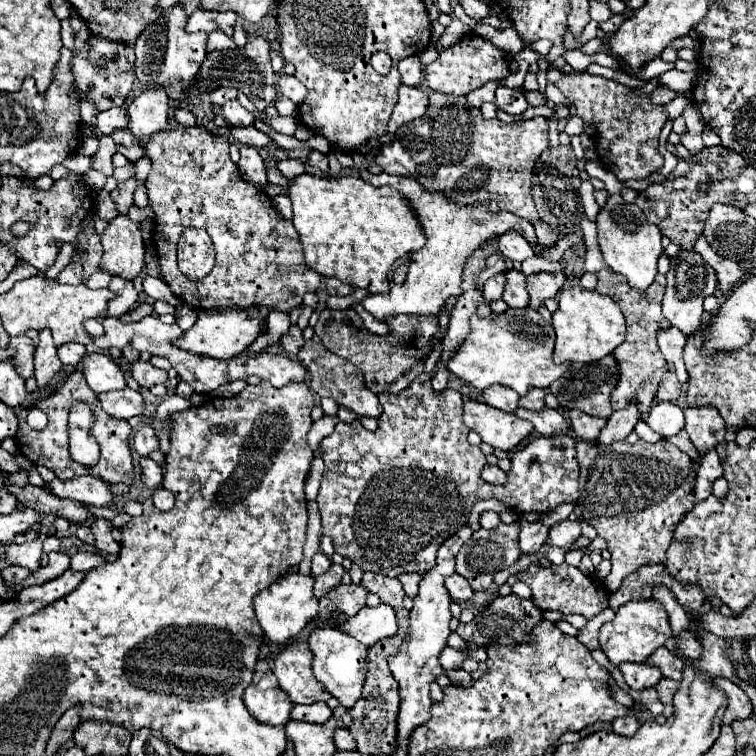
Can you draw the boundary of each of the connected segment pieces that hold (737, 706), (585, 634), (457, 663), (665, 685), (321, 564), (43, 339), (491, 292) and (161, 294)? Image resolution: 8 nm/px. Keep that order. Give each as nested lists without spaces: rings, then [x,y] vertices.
[[[714,678],[712,686],[722,690],[728,698],[728,708],[726,708],[724,718],[722,718],[724,724],[732,724],[734,720],[742,720],[742,718],[748,718],[752,714],[750,698],[746,696],[746,692],[738,684],[734,684],[726,678]]]
[[[610,607],[606,608],[600,614],[589,620],[585,628],[579,630],[576,638],[590,651],[600,649],[599,629],[602,624],[610,619],[613,619],[614,616],[615,612]]]
[[[446,646],[446,648],[442,650],[442,654],[440,654],[440,662],[442,662],[444,670],[450,670],[450,668],[462,668],[462,662],[464,662],[466,658],[474,658],[476,662],[486,660],[486,656],[482,656],[482,648],[472,652],[472,650],[466,650],[466,648],[456,650],[456,648]]]
[[[662,678],[656,686],[656,692],[658,692],[658,698],[660,702],[664,704],[664,716],[670,718],[674,714],[674,704],[672,704],[672,698],[676,694],[676,690],[680,688],[680,684],[676,680],[670,680],[670,678]]]
[[[316,552],[314,558],[312,558],[312,576],[318,576],[318,574],[324,574],[328,568],[330,568],[330,558],[322,552]]]
[[[44,328],[40,332],[40,344],[38,344],[36,354],[34,354],[34,378],[36,378],[38,386],[46,386],[50,382],[50,378],[60,368],[62,368],[62,362],[56,354],[52,332],[48,328]]]
[[[498,274],[498,278],[490,278],[490,282],[486,282],[486,286],[484,286],[484,290],[482,290],[484,302],[490,304],[494,300],[500,300],[502,292],[504,292],[504,274]]]
[[[146,278],[144,280],[144,292],[154,298],[154,300],[162,300],[162,302],[168,302],[172,306],[176,306],[176,296],[168,290],[166,282],[162,282],[160,278]]]

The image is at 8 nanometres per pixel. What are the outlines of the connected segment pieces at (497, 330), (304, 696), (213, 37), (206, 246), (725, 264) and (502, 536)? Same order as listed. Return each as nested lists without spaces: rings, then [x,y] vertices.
[[[510,308],[496,322],[474,316],[470,326],[472,332],[458,348],[456,356],[450,358],[448,370],[478,390],[502,384],[514,388],[520,396],[526,396],[530,388],[548,390],[550,384],[562,378],[570,368],[570,362],[554,364],[554,330],[536,310]]]
[[[308,642],[288,644],[274,660],[274,674],[280,688],[294,704],[312,704],[330,700],[328,690],[312,674],[312,654]]]
[[[214,30],[210,36],[208,36],[208,52],[212,50],[232,50],[236,44],[230,36],[226,36],[222,30]]]
[[[186,228],[178,242],[178,266],[194,280],[204,278],[214,268],[216,252],[206,230]]]
[[[702,236],[698,238],[694,250],[714,268],[714,272],[716,272],[716,276],[718,276],[718,288],[720,288],[724,294],[732,292],[732,288],[740,282],[740,278],[754,274],[754,268],[752,268],[752,266],[740,266],[740,264],[734,262],[734,260],[728,260],[728,258],[722,258],[722,256],[714,254],[714,252],[710,250],[710,246],[706,246],[706,240],[704,240]]]
[[[498,524],[494,530],[476,530],[474,538],[470,538],[470,542],[466,542],[466,546],[462,546],[462,550],[456,556],[456,572],[462,574],[464,578],[470,580],[474,590],[486,590],[492,584],[492,578],[496,572],[510,568],[520,556],[520,546],[518,546],[518,534],[520,534],[520,524]]]

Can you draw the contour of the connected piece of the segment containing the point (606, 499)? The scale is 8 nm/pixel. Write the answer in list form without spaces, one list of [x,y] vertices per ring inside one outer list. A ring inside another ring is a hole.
[[[638,440],[636,444],[614,442],[610,446],[578,442],[578,464],[580,464],[580,498],[578,504],[582,508],[582,518],[596,528],[598,536],[608,542],[608,552],[612,554],[612,572],[604,578],[604,586],[608,592],[616,592],[620,588],[626,574],[636,572],[644,564],[666,562],[666,550],[670,546],[672,534],[682,520],[684,514],[692,510],[698,502],[694,496],[696,486],[696,470],[692,460],[670,442],[662,440],[658,444],[648,444]]]

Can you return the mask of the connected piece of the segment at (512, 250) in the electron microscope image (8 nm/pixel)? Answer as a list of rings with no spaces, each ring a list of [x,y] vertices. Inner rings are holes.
[[[508,230],[504,232],[502,236],[498,236],[498,248],[502,250],[502,254],[508,258],[508,260],[514,260],[514,262],[522,262],[526,258],[532,258],[534,256],[534,250],[532,246],[526,242],[526,238],[516,232],[516,230]]]

